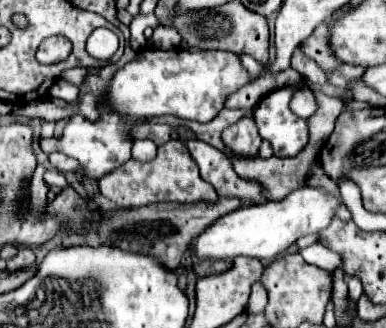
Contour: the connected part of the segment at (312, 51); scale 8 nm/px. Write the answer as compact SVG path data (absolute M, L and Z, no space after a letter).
M320 24L320 26L314 30L314 34L312 34L306 42L302 42L302 50L304 50L310 58L314 58L314 60L322 66L322 70L334 70L334 68L340 66L340 62L338 62L336 58L332 58L332 54L330 54L326 24Z

